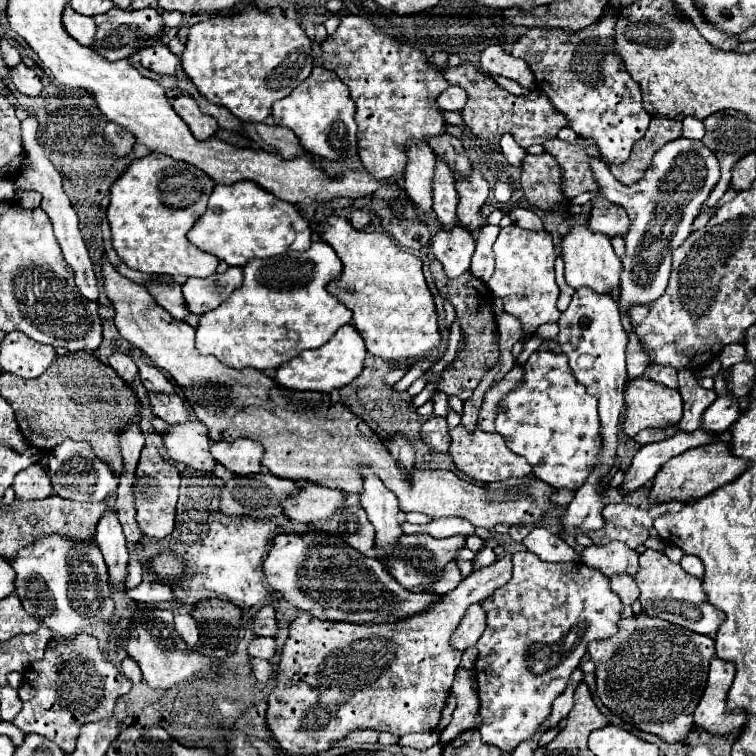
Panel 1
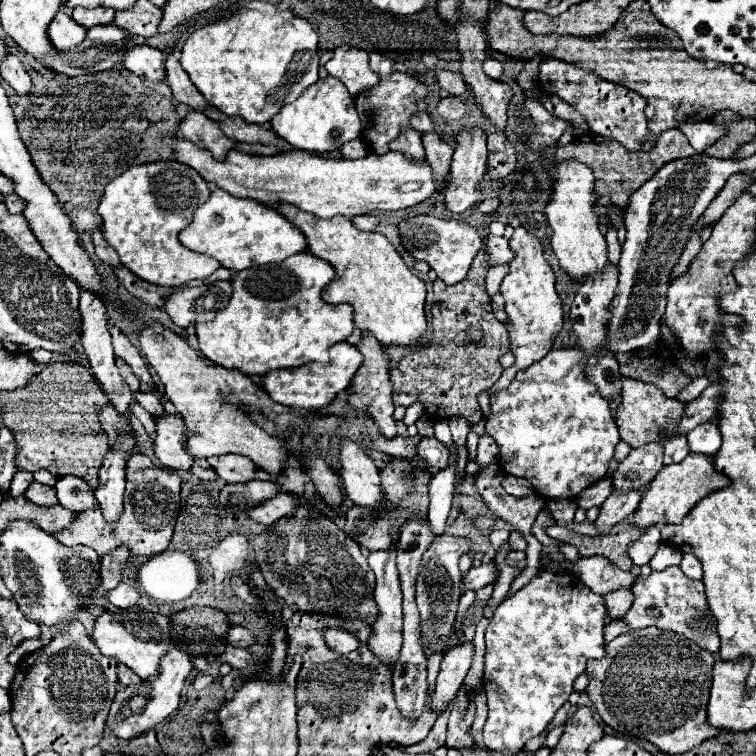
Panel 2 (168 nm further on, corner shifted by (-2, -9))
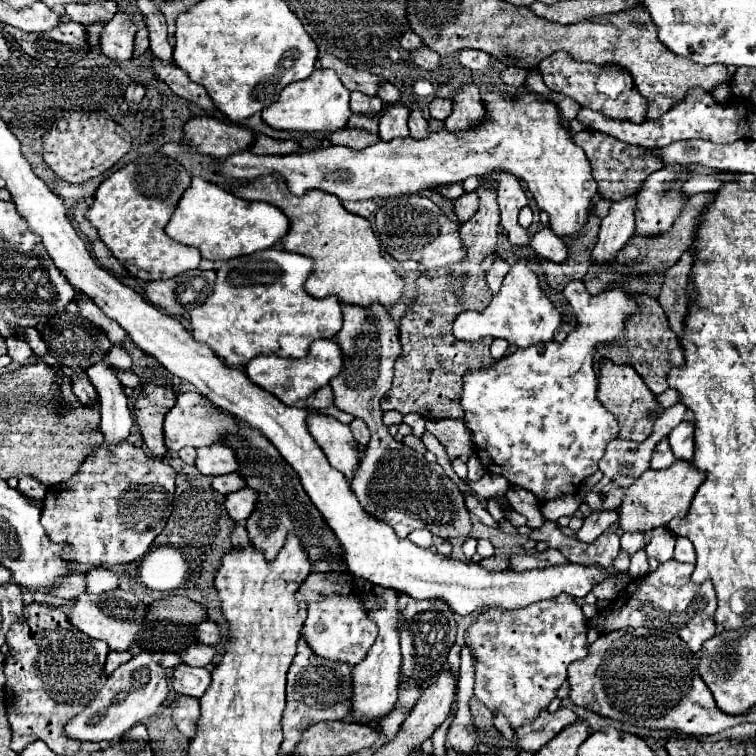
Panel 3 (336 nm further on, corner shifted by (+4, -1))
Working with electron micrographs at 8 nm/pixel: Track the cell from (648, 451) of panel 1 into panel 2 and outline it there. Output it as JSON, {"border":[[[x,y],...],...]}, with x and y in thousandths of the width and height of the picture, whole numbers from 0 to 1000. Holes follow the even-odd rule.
{"border":[[[837,648],[837,651],[811,651],[795,669],[795,680],[787,688],[790,701],[795,701],[795,706],[803,706],[806,698],[816,690],[821,690],[824,685],[829,685],[832,680],[837,680],[845,669],[848,661],[848,651],[851,648]]]}

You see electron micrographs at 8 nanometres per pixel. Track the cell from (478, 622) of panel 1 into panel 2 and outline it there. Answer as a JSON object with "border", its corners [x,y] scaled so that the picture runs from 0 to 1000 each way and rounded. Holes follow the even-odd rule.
{"border":[[[612,849],[607,854],[599,854],[583,876],[583,889],[578,894],[578,905],[575,905],[575,918],[570,926],[570,934],[583,944],[591,931],[599,926],[599,921],[604,918],[604,913],[612,905],[612,897],[623,881],[628,865],[628,854],[626,849]]]}

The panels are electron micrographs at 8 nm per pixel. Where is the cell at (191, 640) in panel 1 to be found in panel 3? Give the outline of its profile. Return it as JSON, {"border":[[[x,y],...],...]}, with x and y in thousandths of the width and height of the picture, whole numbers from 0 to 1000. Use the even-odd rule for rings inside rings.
{"border":[[[187,862],[176,868],[168,878],[157,881],[144,894],[142,905],[131,913],[126,926],[120,926],[120,931],[115,931],[115,937],[104,947],[89,955],[86,974],[104,981],[147,981],[187,952],[197,950],[202,942],[208,942],[213,929],[221,923],[221,915],[224,899],[218,884],[210,881],[205,865]]]}

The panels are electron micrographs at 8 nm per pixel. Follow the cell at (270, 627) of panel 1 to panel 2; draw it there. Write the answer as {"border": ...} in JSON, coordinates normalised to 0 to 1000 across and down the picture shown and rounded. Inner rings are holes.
{"border":[[[306,828],[303,839],[300,839],[300,849],[313,857],[332,857],[340,847],[337,847],[335,836],[327,833],[324,828]]]}

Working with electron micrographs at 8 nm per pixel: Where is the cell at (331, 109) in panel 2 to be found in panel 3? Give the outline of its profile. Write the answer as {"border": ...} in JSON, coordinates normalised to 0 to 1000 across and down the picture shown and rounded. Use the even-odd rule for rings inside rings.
{"border":[[[414,93],[406,106],[385,108],[374,116],[369,132],[348,146],[348,159],[366,172],[393,172],[393,175],[443,175],[459,167],[464,153],[462,119],[451,111],[440,93]]]}

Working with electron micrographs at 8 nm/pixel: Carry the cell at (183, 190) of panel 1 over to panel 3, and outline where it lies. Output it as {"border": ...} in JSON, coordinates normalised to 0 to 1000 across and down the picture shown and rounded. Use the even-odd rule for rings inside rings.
{"border":[[[213,204],[187,206],[136,238],[112,288],[128,302],[131,315],[173,365],[192,373],[221,370],[261,354],[266,344],[261,328],[237,323],[218,310],[218,296],[229,286],[234,267],[250,243],[253,233],[234,212]]]}

